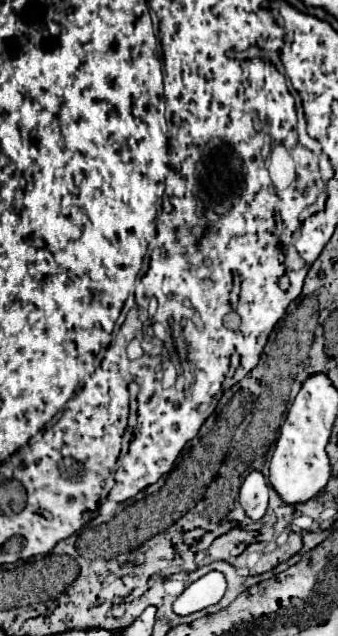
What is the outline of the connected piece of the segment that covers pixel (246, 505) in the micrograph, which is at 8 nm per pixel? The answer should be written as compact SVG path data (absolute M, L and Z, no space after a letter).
M251 471L245 477L239 491L239 503L253 521L259 521L265 515L269 503L269 483L261 471Z

